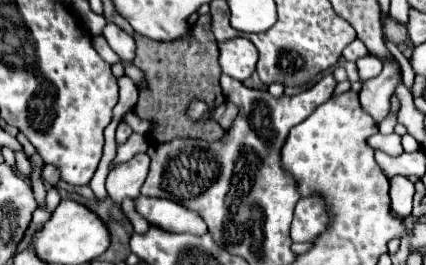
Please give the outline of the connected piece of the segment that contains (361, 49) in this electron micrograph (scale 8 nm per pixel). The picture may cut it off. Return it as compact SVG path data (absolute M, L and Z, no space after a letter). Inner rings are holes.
M358 38L344 48L344 58L346 58L348 62L356 62L358 58L362 58L362 56L366 56L366 54L368 54L368 50L366 50L364 42L358 40Z

